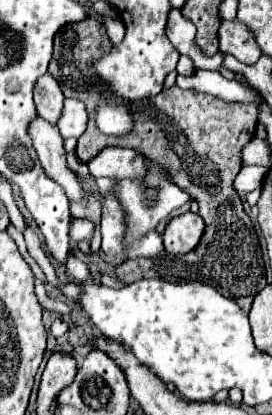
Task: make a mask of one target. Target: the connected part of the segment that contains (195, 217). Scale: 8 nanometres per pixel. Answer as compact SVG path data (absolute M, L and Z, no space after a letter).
M187 212L173 218L163 232L165 250L171 254L191 252L201 240L203 230L205 230L205 224L203 224L203 218L199 218L199 214Z

